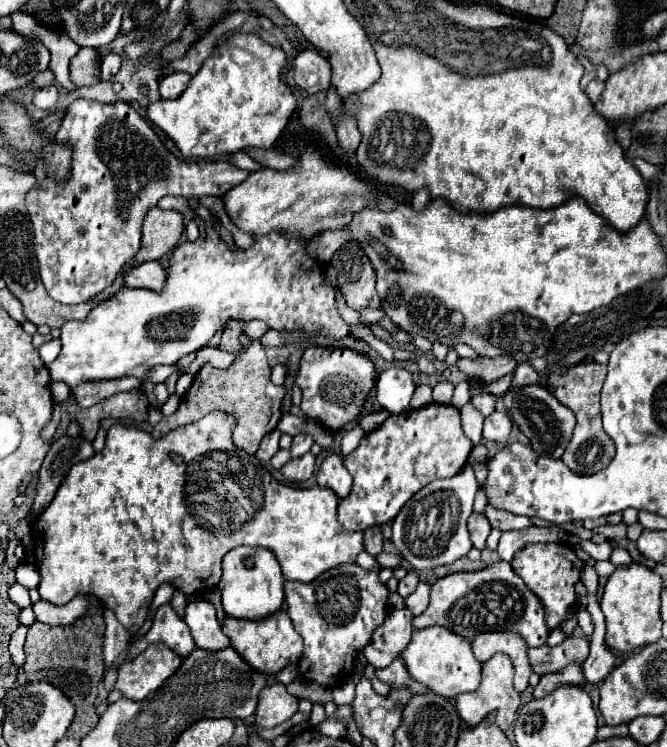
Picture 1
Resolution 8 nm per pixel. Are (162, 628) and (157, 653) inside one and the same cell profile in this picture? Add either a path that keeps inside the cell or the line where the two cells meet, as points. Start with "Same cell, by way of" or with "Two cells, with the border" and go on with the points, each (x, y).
Two cells, with the border (127, 659), (134, 659), (150, 644), (156, 642), (167, 644), (168, 648), (171, 648), (183, 657)

